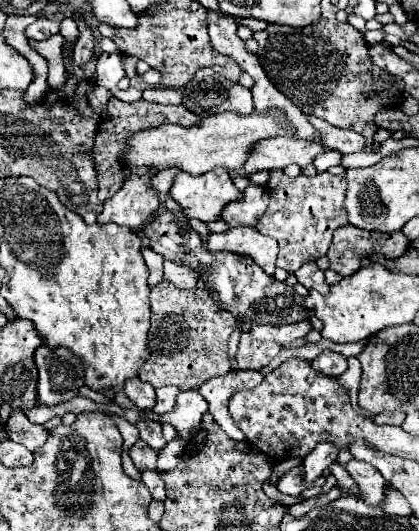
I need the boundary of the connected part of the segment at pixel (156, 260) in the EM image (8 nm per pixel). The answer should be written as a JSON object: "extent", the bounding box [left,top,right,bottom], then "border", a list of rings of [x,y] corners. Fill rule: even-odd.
{"extent":[143,248,163,288],"border":[[[143,248],[143,258],[151,272],[147,284],[149,284],[149,288],[155,288],[163,280],[163,256],[159,256],[153,248]]]}

